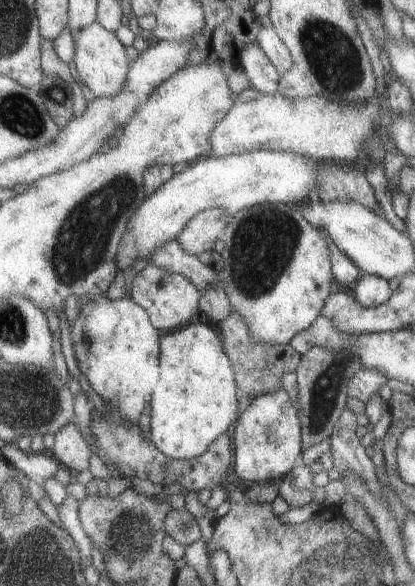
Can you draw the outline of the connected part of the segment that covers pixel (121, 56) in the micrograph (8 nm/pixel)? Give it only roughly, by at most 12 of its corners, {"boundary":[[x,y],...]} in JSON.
{"boundary":[[93,21],[73,38],[71,63],[94,97],[128,78],[125,48]]}

